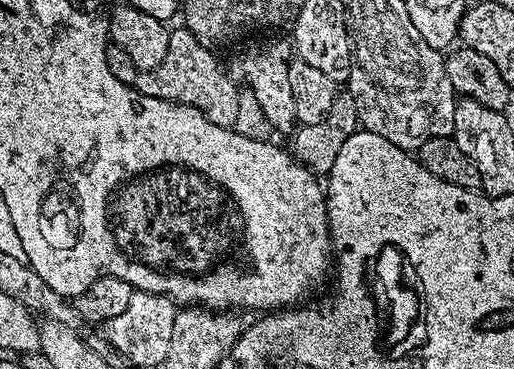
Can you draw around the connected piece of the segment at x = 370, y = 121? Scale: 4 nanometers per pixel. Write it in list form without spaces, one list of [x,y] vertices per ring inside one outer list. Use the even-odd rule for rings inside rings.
[[[353,55],[348,87],[353,107],[357,110],[357,119],[361,122],[358,124],[364,130],[379,133],[379,137],[387,137],[387,141],[391,141],[394,147],[413,153],[423,145],[423,141],[431,141],[431,137],[450,137],[453,134],[458,96],[454,91],[429,91],[427,77],[421,77],[421,73],[415,85],[387,85],[365,71],[359,55]],[[356,69],[363,69],[363,73]]]

